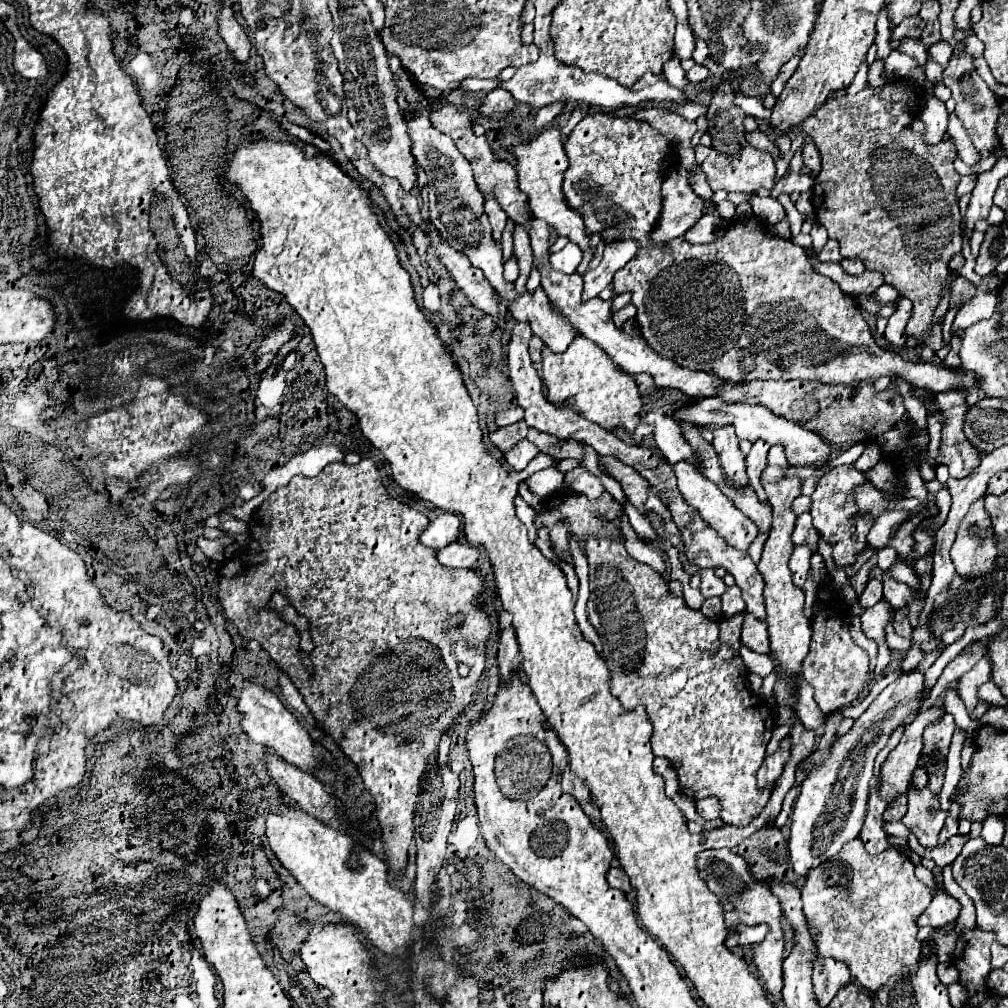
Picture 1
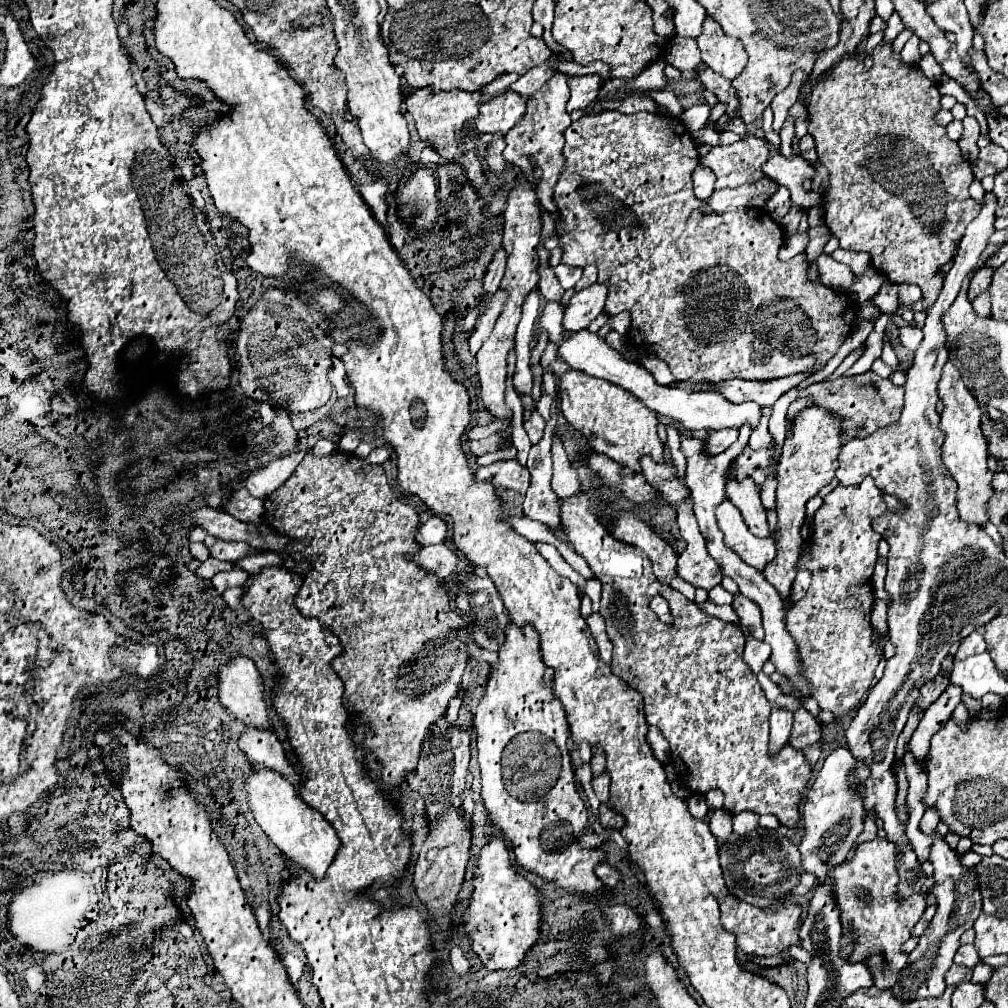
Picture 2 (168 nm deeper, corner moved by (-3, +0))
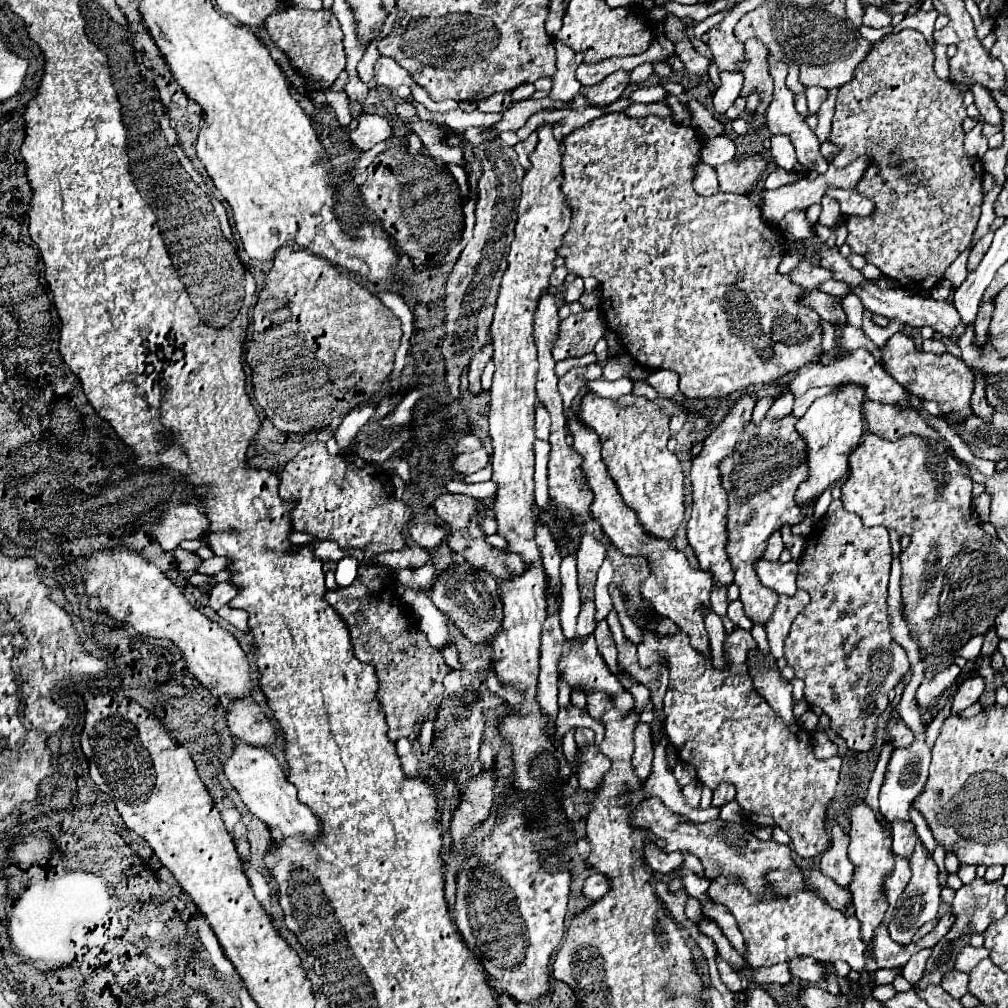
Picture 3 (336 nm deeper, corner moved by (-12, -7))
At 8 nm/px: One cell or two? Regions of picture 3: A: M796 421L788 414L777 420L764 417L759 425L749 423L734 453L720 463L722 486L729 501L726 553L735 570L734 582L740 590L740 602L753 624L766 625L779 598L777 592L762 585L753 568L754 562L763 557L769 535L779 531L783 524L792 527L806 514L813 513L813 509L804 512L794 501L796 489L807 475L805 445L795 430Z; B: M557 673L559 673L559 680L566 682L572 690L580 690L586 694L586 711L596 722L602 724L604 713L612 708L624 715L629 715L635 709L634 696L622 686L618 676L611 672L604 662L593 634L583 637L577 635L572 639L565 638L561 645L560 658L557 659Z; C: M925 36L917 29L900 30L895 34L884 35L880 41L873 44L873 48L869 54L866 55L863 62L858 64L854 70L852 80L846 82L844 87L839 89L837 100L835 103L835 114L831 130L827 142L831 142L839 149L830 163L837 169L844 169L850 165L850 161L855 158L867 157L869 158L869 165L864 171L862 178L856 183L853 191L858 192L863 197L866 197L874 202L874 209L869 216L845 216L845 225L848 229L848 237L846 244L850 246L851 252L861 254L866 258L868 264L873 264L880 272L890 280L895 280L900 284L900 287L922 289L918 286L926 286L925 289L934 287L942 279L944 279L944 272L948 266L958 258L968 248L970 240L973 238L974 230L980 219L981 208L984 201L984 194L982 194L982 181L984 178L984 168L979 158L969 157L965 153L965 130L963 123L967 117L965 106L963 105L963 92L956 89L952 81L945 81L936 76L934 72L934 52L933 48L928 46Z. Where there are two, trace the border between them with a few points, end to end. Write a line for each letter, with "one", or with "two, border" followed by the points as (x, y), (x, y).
A: one
B: two, border (587, 697), (590, 693), (603, 691), (613, 707)
C: one

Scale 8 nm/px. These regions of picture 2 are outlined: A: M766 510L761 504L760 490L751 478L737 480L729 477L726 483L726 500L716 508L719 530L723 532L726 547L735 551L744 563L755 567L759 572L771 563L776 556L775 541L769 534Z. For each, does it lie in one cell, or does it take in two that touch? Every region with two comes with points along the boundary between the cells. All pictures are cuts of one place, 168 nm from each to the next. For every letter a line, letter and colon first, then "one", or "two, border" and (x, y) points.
A: two, border (726, 500), (738, 510), (744, 524), (755, 535), (760, 537), (769, 536)

